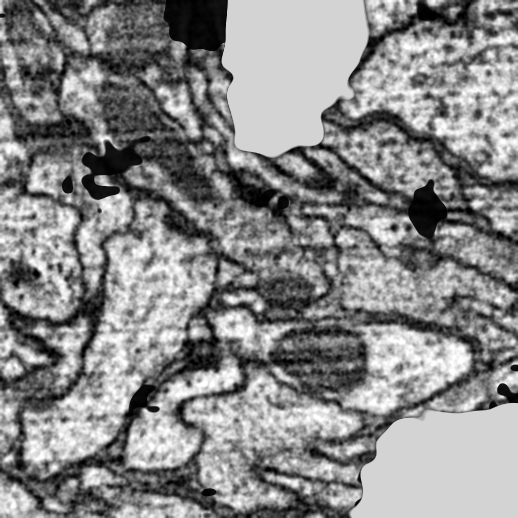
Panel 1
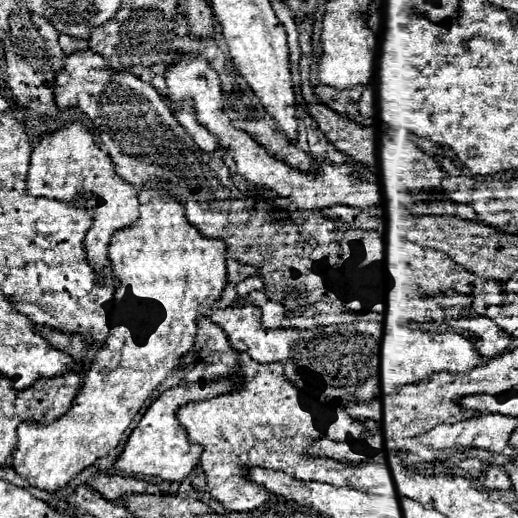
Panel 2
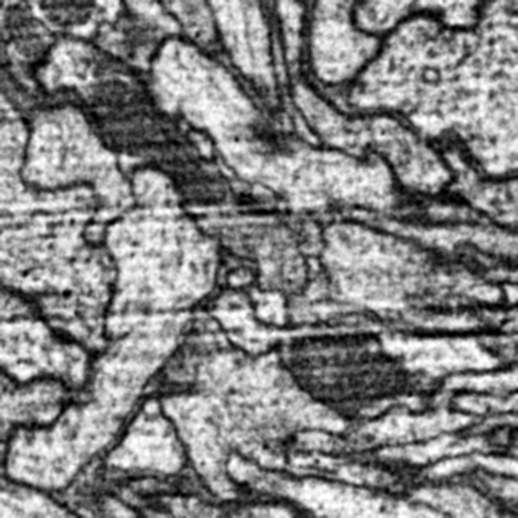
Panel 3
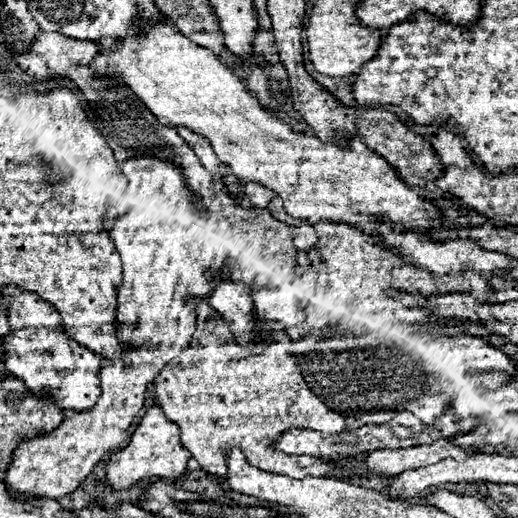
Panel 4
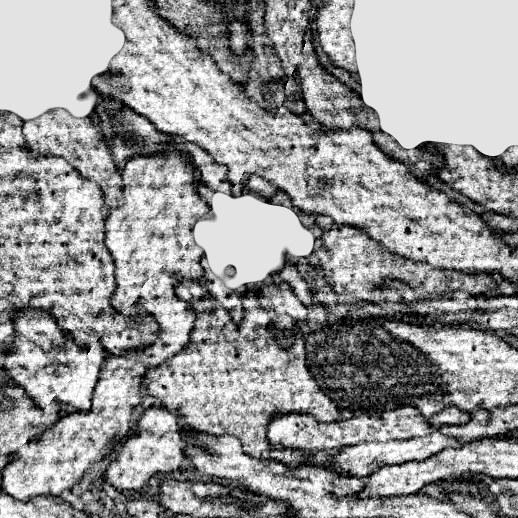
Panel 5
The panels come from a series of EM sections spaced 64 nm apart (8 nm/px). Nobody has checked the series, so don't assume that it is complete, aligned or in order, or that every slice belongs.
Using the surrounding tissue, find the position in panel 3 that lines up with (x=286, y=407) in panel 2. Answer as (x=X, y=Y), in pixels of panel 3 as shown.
(x=279, y=402)

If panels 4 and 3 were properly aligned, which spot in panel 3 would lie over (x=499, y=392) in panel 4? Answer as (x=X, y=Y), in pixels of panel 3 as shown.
(x=504, y=393)

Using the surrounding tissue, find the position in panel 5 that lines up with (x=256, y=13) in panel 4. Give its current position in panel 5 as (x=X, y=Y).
(x=256, y=22)

